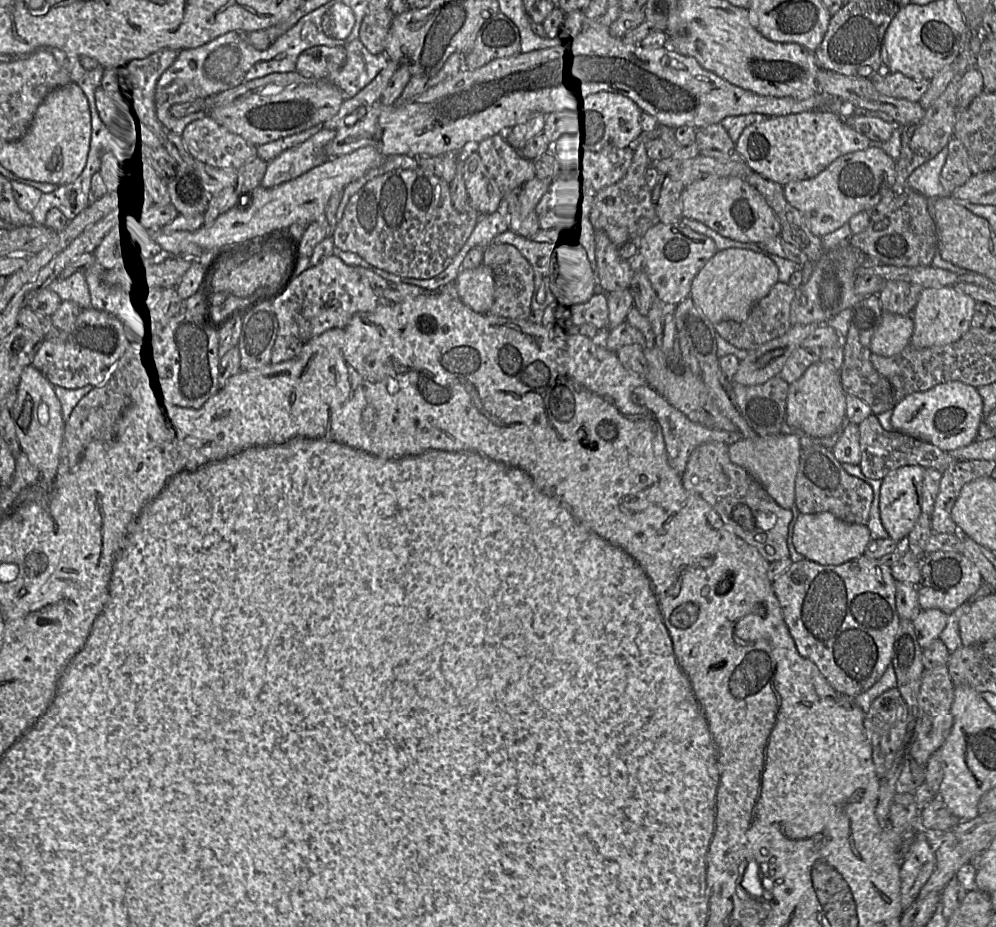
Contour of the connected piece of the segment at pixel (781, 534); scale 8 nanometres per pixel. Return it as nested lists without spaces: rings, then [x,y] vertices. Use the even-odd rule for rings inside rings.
[[[722,442],[699,445],[691,453],[682,473],[683,486],[701,496],[719,514],[727,527],[747,544],[755,547],[768,562],[790,559],[789,528],[799,512],[792,512],[778,505],[758,481],[744,468],[734,464],[729,458],[729,446]],[[738,504],[746,505],[750,509],[755,520],[754,530],[743,530],[731,520],[732,509]]]

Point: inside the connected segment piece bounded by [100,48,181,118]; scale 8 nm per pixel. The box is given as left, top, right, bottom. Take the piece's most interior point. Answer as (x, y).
(131, 85)

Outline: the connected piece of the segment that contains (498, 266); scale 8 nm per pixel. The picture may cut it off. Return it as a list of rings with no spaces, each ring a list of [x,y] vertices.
[[[489,243],[484,248],[482,265],[488,267],[494,278],[494,303],[486,315],[510,319],[528,319],[532,313],[535,276],[532,266],[513,246]]]

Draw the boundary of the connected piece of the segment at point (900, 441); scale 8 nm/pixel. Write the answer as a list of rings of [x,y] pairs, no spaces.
[[[871,415],[858,424],[860,434],[861,460],[859,468],[870,479],[882,480],[892,471],[910,465],[918,465],[924,468],[933,468],[940,472],[956,464],[959,459],[952,457],[948,451],[941,450],[926,441],[901,434],[896,431],[885,430],[876,415]]]

